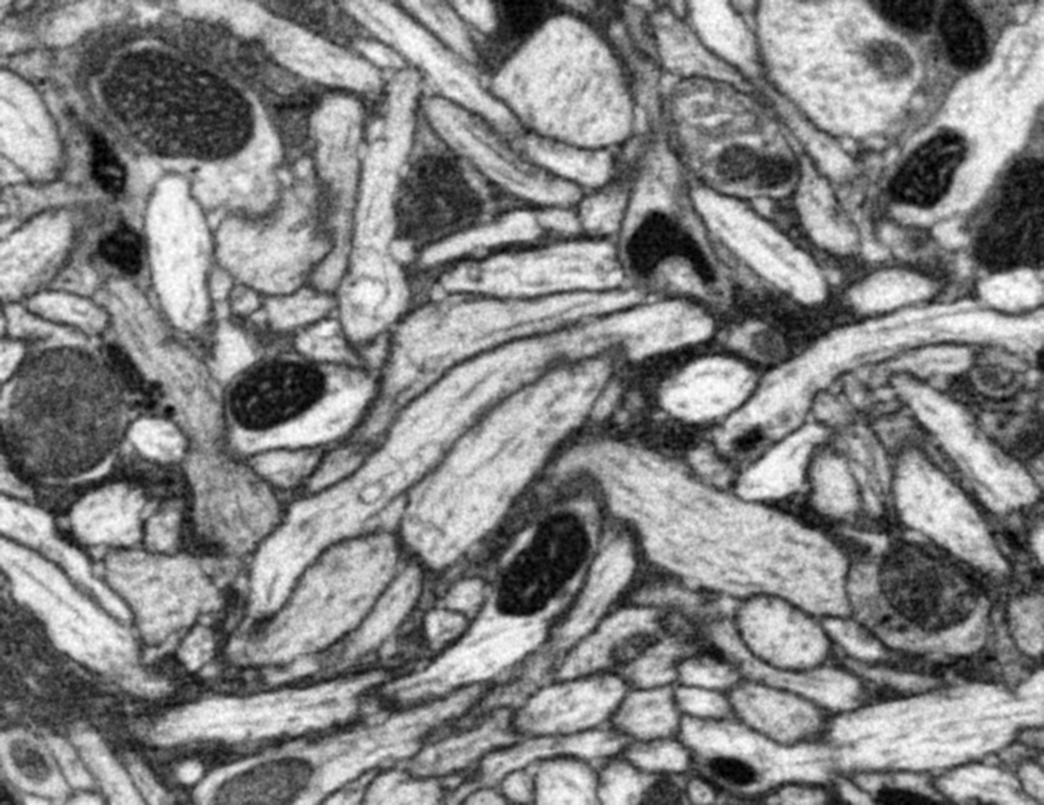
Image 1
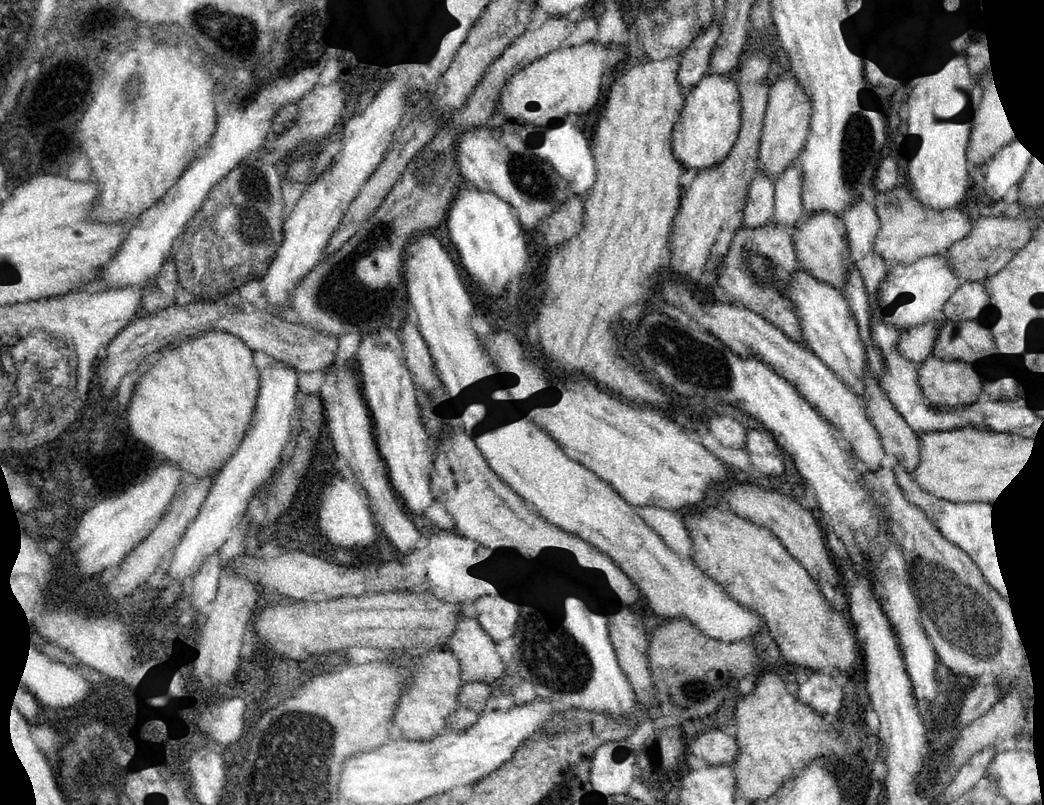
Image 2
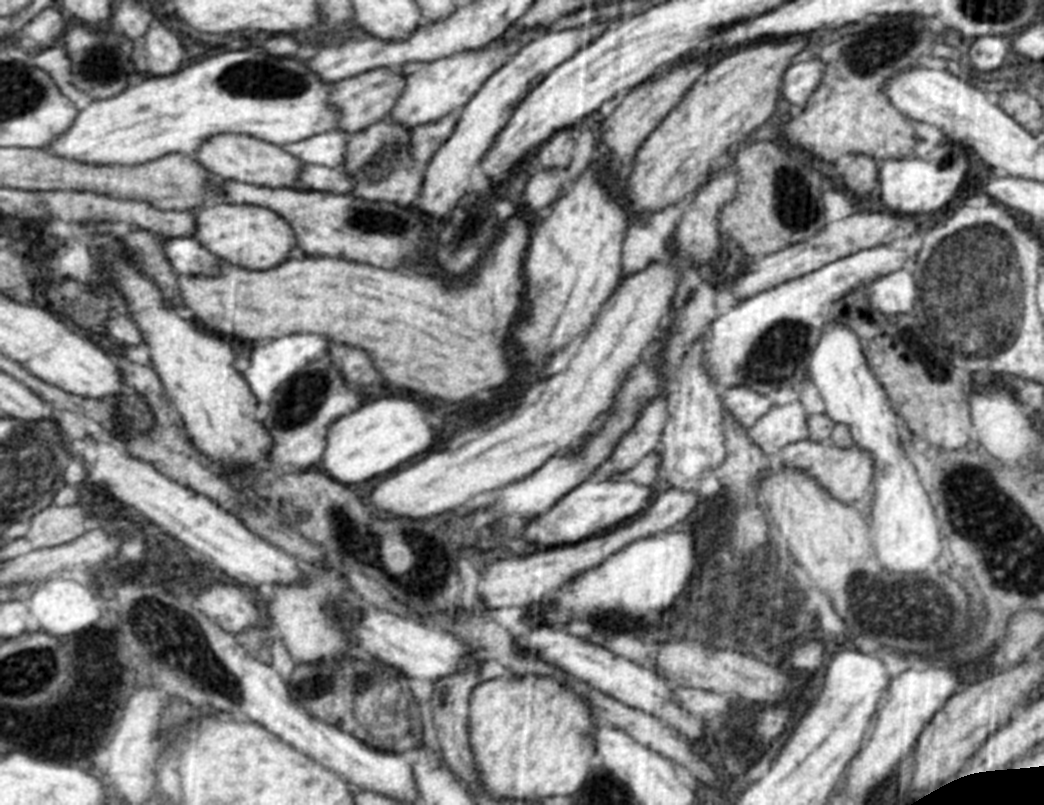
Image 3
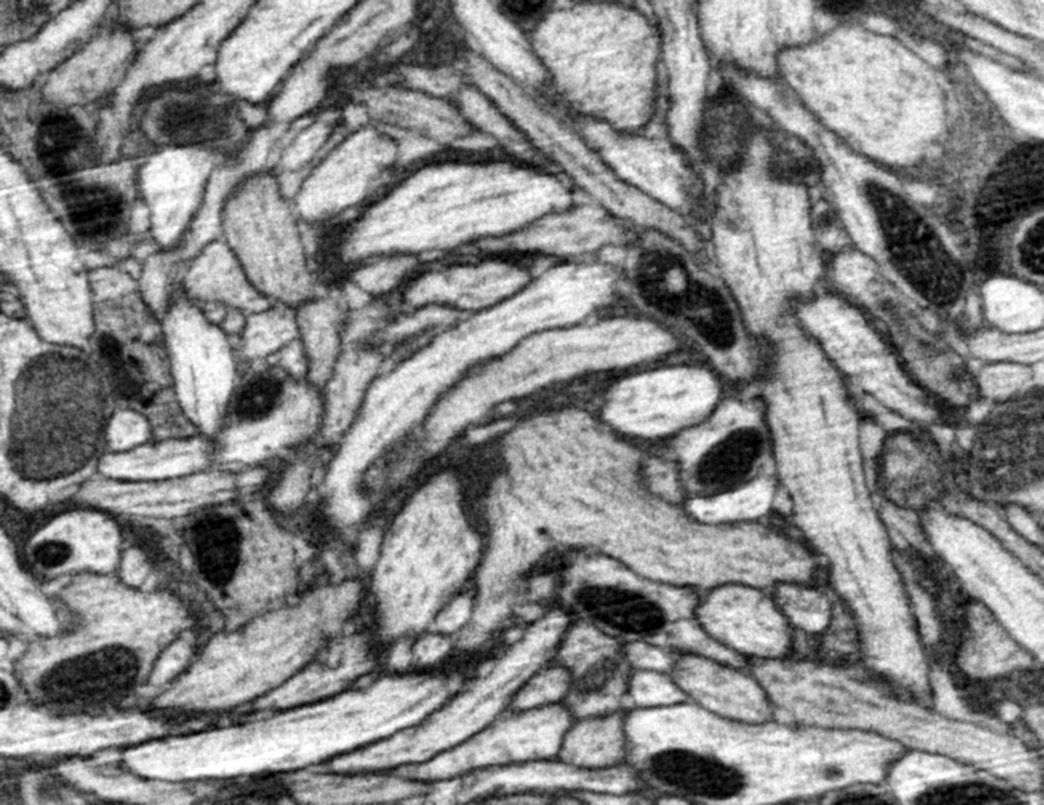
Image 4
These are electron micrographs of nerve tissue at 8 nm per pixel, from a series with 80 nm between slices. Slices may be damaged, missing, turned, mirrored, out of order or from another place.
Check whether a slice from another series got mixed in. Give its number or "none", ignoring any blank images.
none

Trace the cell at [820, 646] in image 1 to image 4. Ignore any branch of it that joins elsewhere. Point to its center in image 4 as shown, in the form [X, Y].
[741, 618]

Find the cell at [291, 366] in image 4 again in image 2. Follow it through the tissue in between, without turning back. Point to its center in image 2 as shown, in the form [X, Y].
[498, 615]

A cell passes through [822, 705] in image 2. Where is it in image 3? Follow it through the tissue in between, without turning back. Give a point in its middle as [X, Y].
[799, 81]

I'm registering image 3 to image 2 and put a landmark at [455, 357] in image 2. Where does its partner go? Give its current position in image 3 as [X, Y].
[481, 472]

